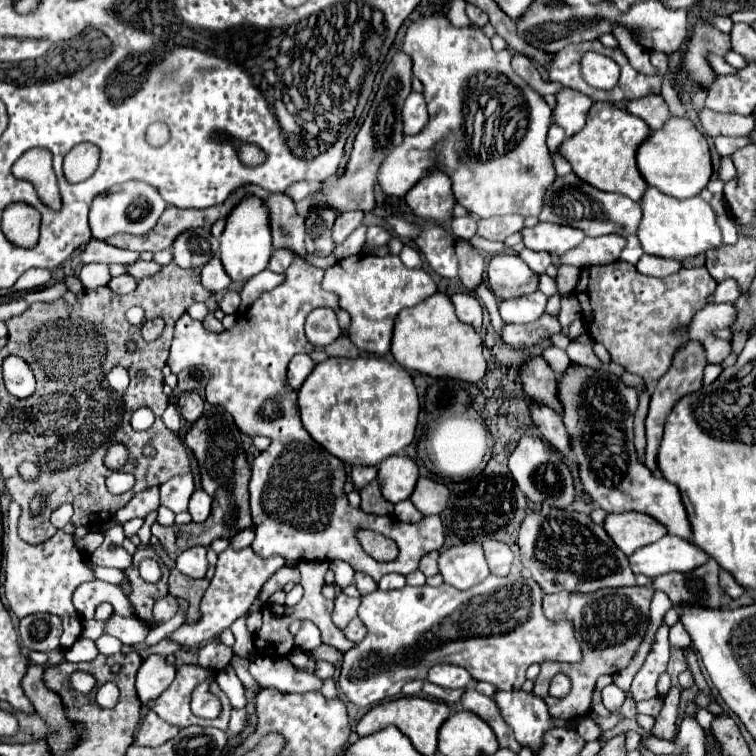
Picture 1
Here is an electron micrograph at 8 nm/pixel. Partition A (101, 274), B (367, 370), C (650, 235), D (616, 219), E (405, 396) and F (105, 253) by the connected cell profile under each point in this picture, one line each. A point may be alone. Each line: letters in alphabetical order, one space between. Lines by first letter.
A
B E
C
D
F

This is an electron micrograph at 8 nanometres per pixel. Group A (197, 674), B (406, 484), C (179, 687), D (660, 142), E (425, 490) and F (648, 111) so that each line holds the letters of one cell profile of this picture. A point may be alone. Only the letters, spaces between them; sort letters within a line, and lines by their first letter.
A C
B
D
E
F

